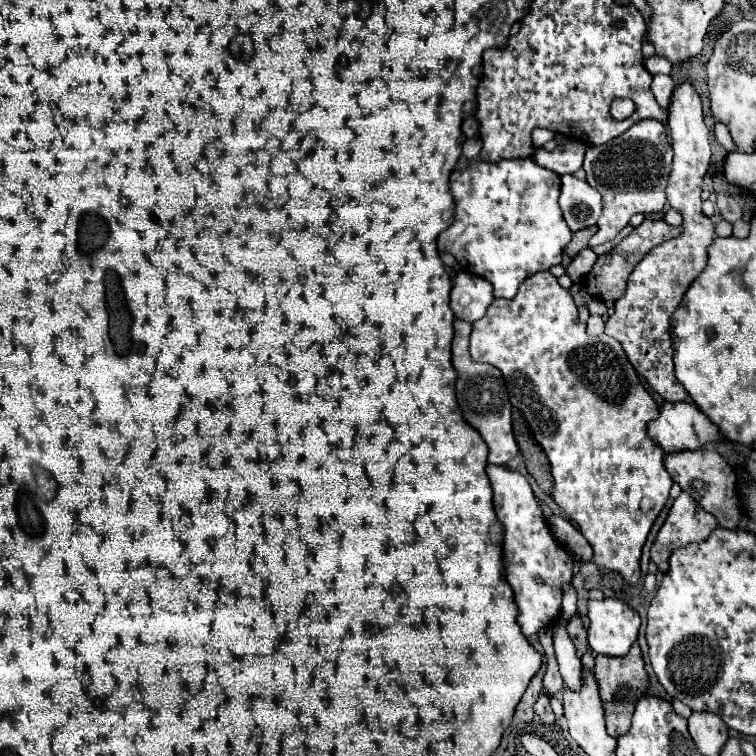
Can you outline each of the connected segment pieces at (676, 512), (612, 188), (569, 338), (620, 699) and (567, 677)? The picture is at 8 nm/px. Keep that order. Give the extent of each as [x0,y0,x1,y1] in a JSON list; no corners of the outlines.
[[651,492,715,572],[583,120,673,246],[469,272,673,584],[595,644,649,738],[553,620,583,690]]

